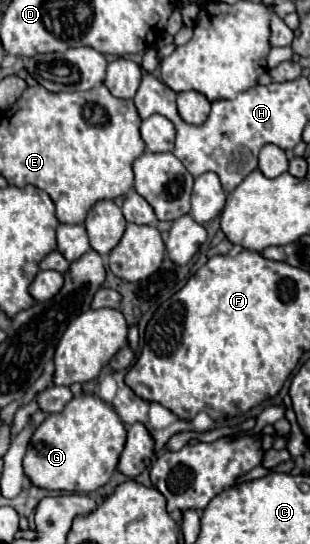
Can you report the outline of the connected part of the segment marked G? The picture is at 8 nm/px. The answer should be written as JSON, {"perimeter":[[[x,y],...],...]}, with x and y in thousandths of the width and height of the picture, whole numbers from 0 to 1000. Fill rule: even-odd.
{"perimeter":[[[316,726],[239,730],[200,759],[155,763],[110,792],[77,840],[77,869],[135,899],[290,906],[355,884],[400,818],[406,785],[361,744],[335,741]]]}

